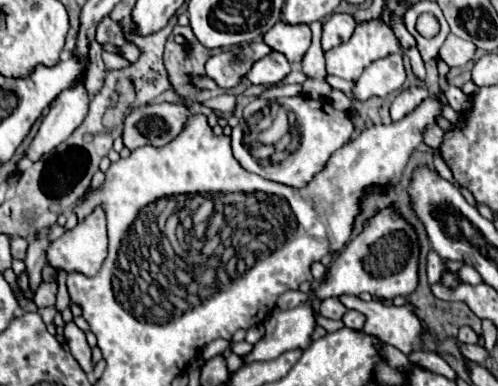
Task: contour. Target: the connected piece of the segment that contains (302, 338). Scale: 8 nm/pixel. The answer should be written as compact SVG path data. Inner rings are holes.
M300 305L292 311L272 311L264 321L266 333L254 345L254 349L244 355L244 363L270 361L290 349L306 349L310 345L310 333L314 331L312 307Z

